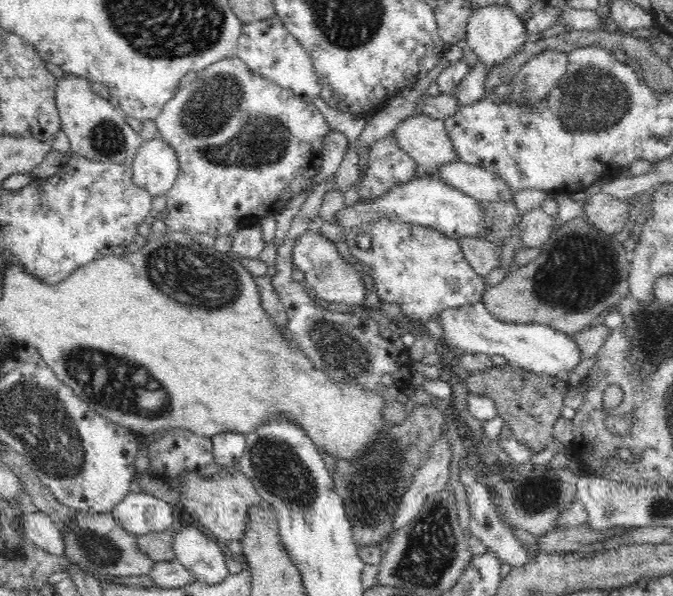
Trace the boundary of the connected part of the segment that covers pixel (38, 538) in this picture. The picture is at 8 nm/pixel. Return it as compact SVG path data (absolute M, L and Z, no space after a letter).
M39 510L36 513L24 513L20 518L27 540L50 554L64 557L66 546L63 534L61 534L61 529L55 525L51 516Z

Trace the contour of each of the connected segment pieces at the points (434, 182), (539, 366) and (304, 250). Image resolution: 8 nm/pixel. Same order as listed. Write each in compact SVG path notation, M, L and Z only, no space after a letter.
M421 175L406 184L398 184L382 194L376 200L366 200L366 202L356 202L352 207L344 206L336 214L336 224L350 230L355 226L377 221L382 217L388 219L400 219L410 224L417 224L433 228L447 237L466 238L487 236L488 229L484 214L483 205L485 202L468 196L464 191L450 186L450 184L436 179L432 176Z
M482 301L470 306L442 310L436 319L442 321L444 341L446 341L448 350L455 354L479 352L489 357L493 354L500 354L511 365L514 364L540 376L559 378L566 377L568 372L572 372L582 362L578 343L574 342L568 333L538 323L524 324L498 320L491 315Z
M306 229L293 248L293 264L308 282L308 290L314 297L328 304L347 304L352 308L362 308L365 295L364 283L360 277L361 267L350 266L344 261L334 242L326 239L322 233Z

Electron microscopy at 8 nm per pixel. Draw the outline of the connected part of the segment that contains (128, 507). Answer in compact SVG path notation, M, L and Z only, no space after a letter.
M130 492L111 513L121 528L140 537L169 530L174 524L172 512L171 504L152 494Z

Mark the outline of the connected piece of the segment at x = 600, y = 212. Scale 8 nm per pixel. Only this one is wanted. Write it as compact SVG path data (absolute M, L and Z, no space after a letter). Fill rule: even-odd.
M600 191L597 194L588 194L583 216L598 230L614 235L628 225L627 217L631 206L630 200L621 201Z

